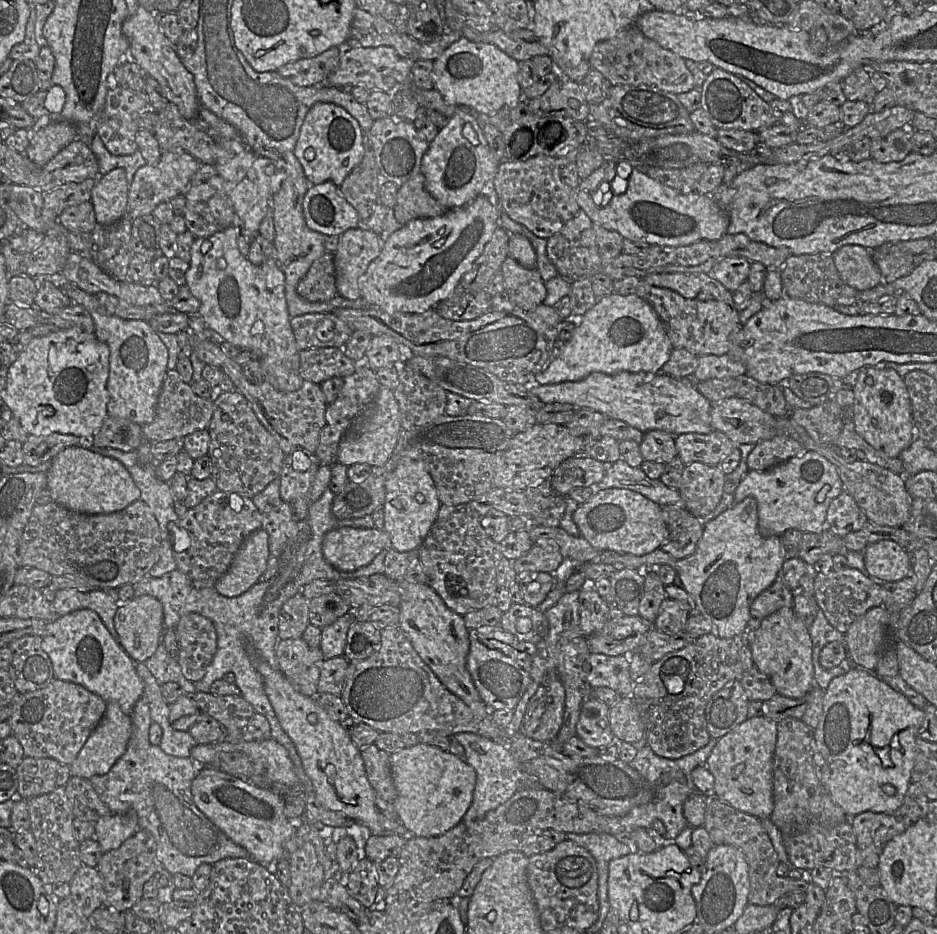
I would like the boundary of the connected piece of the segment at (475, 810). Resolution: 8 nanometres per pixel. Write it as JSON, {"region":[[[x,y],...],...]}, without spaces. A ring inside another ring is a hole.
{"region":[[[460,732],[454,736],[464,747],[464,760],[476,771],[472,803],[463,817],[463,822],[481,819],[489,811],[509,800],[520,789],[543,788],[539,785],[536,776],[528,774],[522,769],[520,763],[512,756],[508,746],[470,732]]]}

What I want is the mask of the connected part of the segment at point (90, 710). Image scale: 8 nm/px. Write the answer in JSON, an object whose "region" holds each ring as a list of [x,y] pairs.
{"region":[[[55,678],[43,689],[18,694],[11,705],[12,714],[7,721],[11,726],[11,735],[20,742],[25,757],[53,758],[68,766],[107,709],[107,702],[99,695],[79,684]]]}

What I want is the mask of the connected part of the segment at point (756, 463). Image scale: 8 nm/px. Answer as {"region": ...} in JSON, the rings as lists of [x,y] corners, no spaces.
{"region":[[[783,436],[758,442],[748,455],[748,471],[765,471],[805,451],[798,441]]]}

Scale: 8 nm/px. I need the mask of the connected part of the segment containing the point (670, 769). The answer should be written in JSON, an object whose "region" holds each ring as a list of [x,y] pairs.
{"region":[[[710,737],[705,746],[678,759],[660,757],[654,753],[649,745],[638,750],[636,757],[629,765],[651,785],[652,798],[647,803],[635,806],[627,814],[620,817],[620,823],[625,828],[625,834],[629,834],[637,827],[652,829],[653,822],[660,820],[666,827],[666,833],[663,837],[675,839],[675,844],[683,851],[690,847],[694,828],[689,826],[683,814],[683,805],[691,794],[699,792],[691,779],[691,772],[700,765],[706,765],[707,758],[716,743],[717,739]]]}

